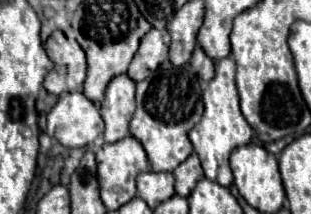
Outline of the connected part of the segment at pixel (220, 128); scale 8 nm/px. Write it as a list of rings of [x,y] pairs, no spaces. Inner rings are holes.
[[[223,58],[215,62],[215,78],[203,90],[203,104],[205,104],[201,122],[189,132],[189,140],[201,158],[201,166],[209,180],[219,182],[221,186],[229,186],[233,182],[233,174],[229,168],[229,154],[233,148],[249,144],[253,136],[253,128],[245,120],[239,110],[239,94],[235,86],[235,60]]]

